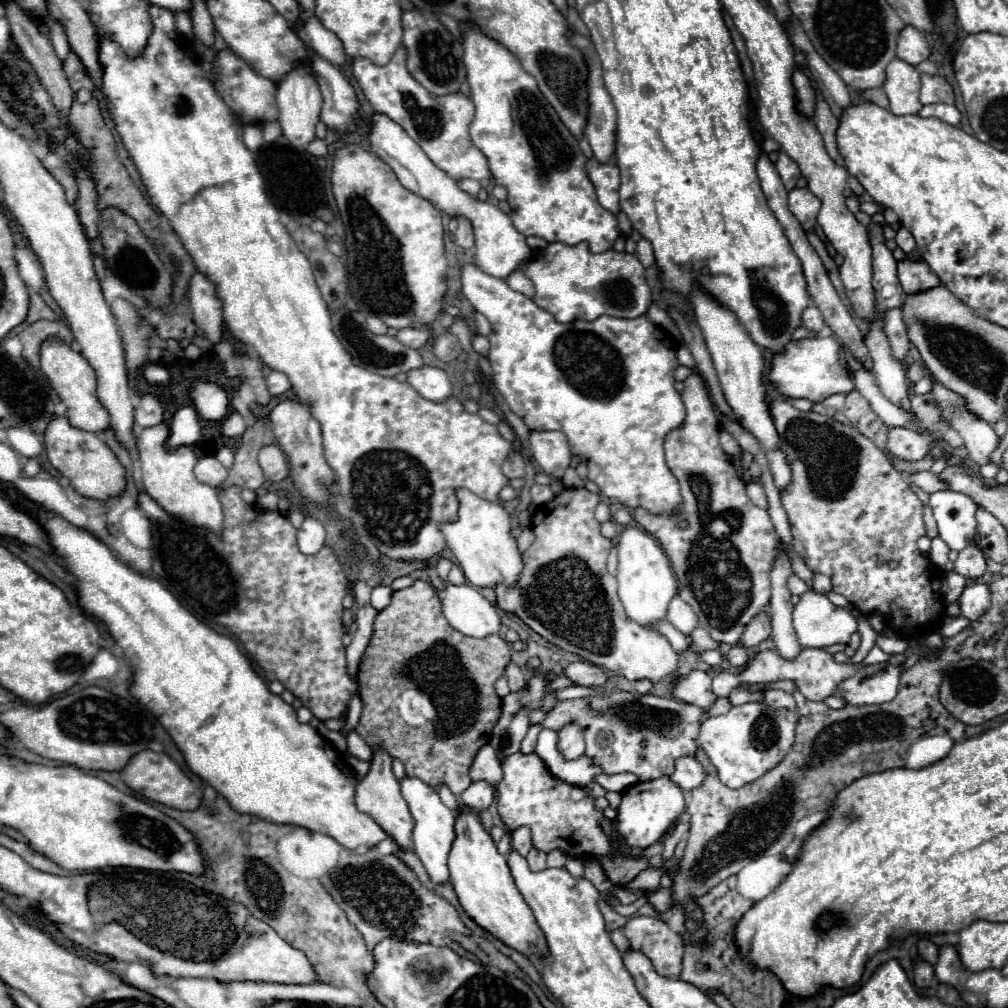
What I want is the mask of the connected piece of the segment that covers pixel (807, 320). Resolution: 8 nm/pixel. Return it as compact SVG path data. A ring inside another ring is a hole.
M810 306L802 314L802 326L810 332L818 332L824 326L824 318L820 316L820 310L816 306Z

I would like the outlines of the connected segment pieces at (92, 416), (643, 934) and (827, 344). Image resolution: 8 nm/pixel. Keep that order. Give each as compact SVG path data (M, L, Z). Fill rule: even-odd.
M46 338L40 346L40 368L46 374L46 378L50 380L56 394L64 400L64 404L68 408L66 416L72 426L76 426L80 430L88 430L88 432L100 432L100 430L108 428L110 416L96 398L96 374L80 352L72 350L68 344L64 344L58 338Z
M632 916L624 926L624 936L634 950L644 952L658 974L666 978L676 978L682 972L684 958L684 938L682 934L670 930L670 926L652 916Z
M804 338L792 340L782 352L774 354L768 372L770 384L788 398L806 398L812 402L822 402L832 394L848 394L854 390L852 376L844 364L844 354L840 352L840 342L834 338Z

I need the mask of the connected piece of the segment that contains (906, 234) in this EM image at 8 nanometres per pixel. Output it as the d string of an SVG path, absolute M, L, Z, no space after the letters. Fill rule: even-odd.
M901 226L900 230L897 231L895 241L897 246L905 253L910 253L916 248L914 237L907 228L904 228L904 226Z

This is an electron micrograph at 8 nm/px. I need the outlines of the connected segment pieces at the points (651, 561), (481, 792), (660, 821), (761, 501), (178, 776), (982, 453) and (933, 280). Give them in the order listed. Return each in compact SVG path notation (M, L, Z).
M626 526L618 538L618 596L626 614L638 624L654 624L666 616L668 600L678 594L678 582L674 578L668 556L658 540L640 526Z
M484 780L472 782L472 786L468 790L464 790L464 794L460 798L460 802L464 806L468 806L468 808L472 808L476 812L488 808L492 804L492 800L494 800L494 788Z
M666 776L650 782L638 782L624 790L622 804L618 806L618 818L616 818L618 832L628 846L646 848L652 842L656 842L676 822L676 818L682 812L684 812L684 794Z
M750 482L748 488L746 488L746 492L748 492L752 504L756 504L758 508L764 508L764 510L768 508L768 498L766 498L766 494L764 494L762 484L758 484L758 482Z
M144 750L138 752L136 756L132 756L132 760L126 764L126 768L120 772L122 780L138 794L142 794L144 798L176 808L176 810L196 810L202 802L202 784L192 782L182 768L168 756L168 754L160 754L160 752L152 752L152 750Z
M924 366L924 372L932 380L932 394L936 398L936 404L942 410L942 416L962 436L970 458L980 466L992 462L990 454L996 450L996 446L1000 446L1000 436L994 432L992 424L982 420L978 414L970 412L966 406L966 400L954 390L934 380L934 376L928 372L926 366Z
M922 258L898 260L898 280L900 280L906 296L926 292L926 290L940 286L938 276L928 268L928 264L924 264Z

